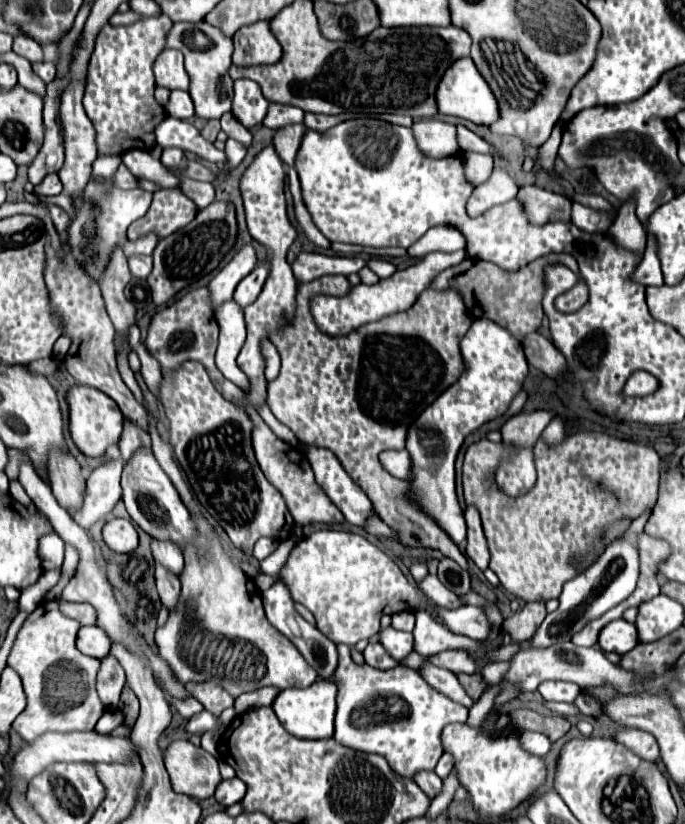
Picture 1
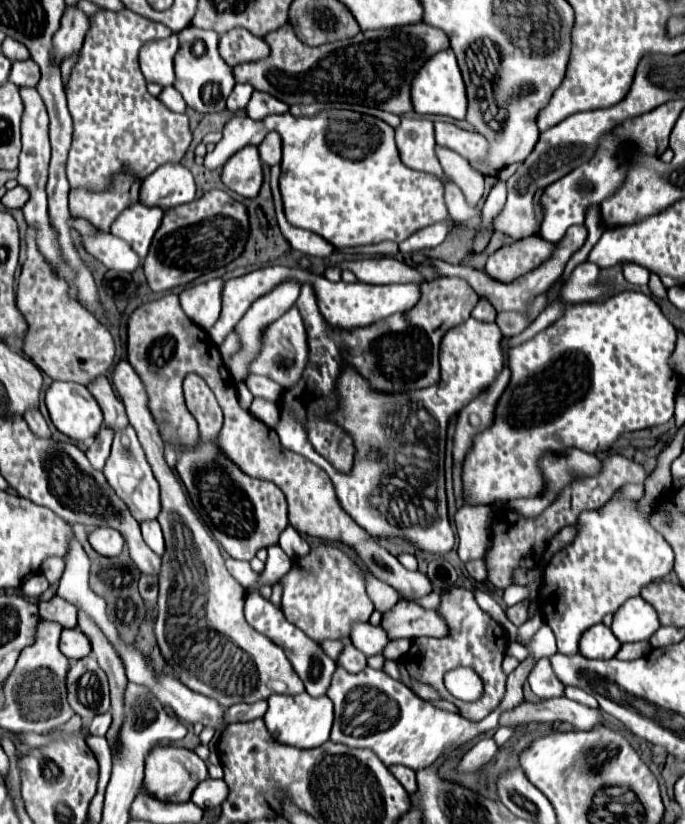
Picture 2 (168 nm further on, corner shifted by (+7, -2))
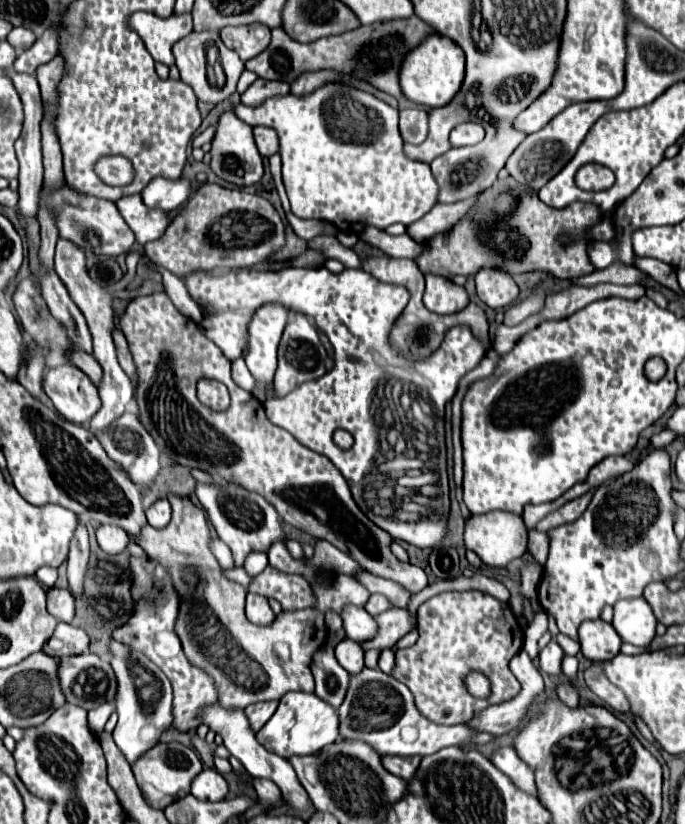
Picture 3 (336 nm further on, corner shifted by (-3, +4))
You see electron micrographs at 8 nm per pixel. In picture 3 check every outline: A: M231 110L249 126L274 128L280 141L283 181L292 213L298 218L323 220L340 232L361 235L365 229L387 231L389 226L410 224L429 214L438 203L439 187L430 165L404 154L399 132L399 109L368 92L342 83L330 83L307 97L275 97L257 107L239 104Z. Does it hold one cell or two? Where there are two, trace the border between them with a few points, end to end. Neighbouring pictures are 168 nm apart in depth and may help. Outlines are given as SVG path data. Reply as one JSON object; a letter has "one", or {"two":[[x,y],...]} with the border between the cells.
{"A":"one"}

